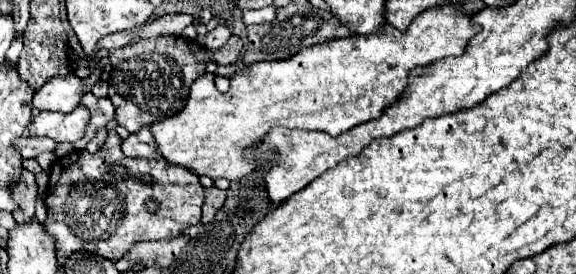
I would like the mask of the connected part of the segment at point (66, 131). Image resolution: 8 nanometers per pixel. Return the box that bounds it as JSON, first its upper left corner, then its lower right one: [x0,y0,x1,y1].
[33,105,89,143]

